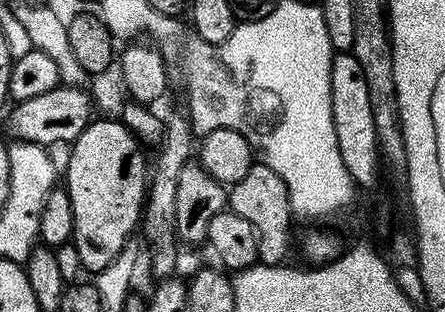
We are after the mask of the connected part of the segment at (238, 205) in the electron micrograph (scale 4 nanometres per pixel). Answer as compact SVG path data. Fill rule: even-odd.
M256 162L250 172L229 191L229 207L248 220L257 239L257 261L263 266L281 265L290 250L290 220L292 220L289 192L285 181L268 165Z

